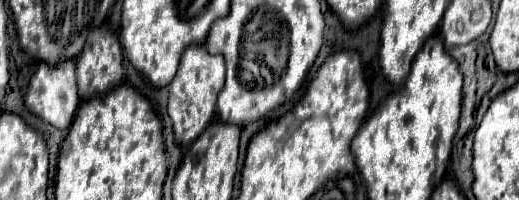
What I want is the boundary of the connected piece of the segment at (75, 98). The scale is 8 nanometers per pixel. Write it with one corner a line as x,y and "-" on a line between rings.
65,61
55,69
49,69
45,63
39,65
37,73
31,77
29,91
25,95
25,105
31,113
39,115
43,121
49,125
65,131
71,127
71,121
75,117
75,111
79,107
79,93
77,93
77,83
75,83
75,61

